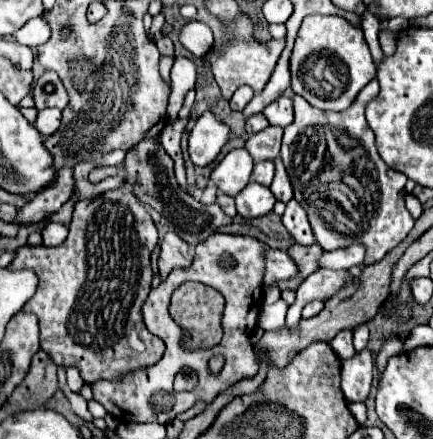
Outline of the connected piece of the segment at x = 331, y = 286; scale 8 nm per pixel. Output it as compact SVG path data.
M319 269L315 273L311 273L301 287L297 289L297 301L289 307L287 313L291 313L291 317L287 317L289 325L297 325L301 321L301 309L305 307L305 303L313 301L313 299L321 299L327 301L331 299L341 287L345 287L347 283L351 283L353 279L347 275L347 271L331 271L331 269Z

